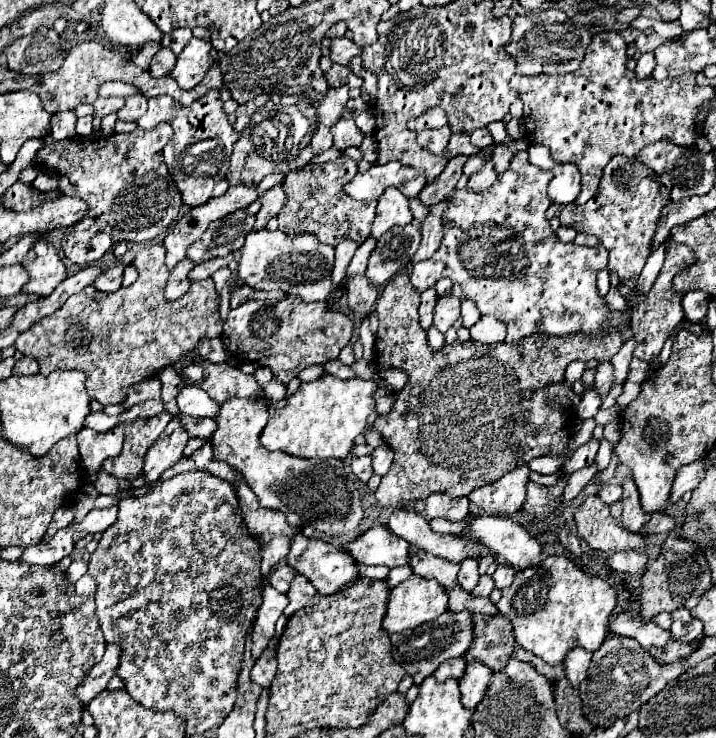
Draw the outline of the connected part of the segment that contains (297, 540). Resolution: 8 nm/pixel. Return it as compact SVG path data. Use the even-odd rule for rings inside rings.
M298 532L292 542L290 542L290 552L286 556L286 562L288 566L292 566L298 574L306 576L312 586L316 588L318 594L322 596L328 596L330 592L336 592L340 590L344 584L352 582L358 578L358 568L354 566L354 558L350 552L334 546L334 544L328 544L328 542L322 542L322 540L312 540L312 538L306 538L302 532Z

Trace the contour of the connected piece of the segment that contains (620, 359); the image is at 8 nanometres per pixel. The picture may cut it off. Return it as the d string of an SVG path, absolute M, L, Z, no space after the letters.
M630 336L630 340L624 340L620 352L610 360L614 364L614 382L626 380L628 366L630 366L630 360L634 356L634 348L636 348L636 340L634 340L634 336Z

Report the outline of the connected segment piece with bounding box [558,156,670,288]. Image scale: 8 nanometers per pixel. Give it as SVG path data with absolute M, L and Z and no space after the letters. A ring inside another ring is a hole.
M614 156L602 174L598 192L586 204L568 204L560 210L560 224L572 226L576 232L592 234L610 252L608 270L616 272L620 282L636 288L640 270L652 252L652 238L656 234L660 212L670 202L668 190L656 180L656 174L642 162L628 156Z

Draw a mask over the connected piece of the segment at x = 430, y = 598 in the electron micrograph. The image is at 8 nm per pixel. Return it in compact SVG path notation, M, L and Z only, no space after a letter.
M412 574L408 580L404 580L404 582L400 582L398 586L392 588L382 628L388 634L402 632L402 630L408 630L408 628L416 628L424 622L430 622L430 620L438 618L440 614L444 614L446 610L448 610L448 592L446 592L446 588L440 586L436 580L426 580L426 578L420 578L420 576Z

